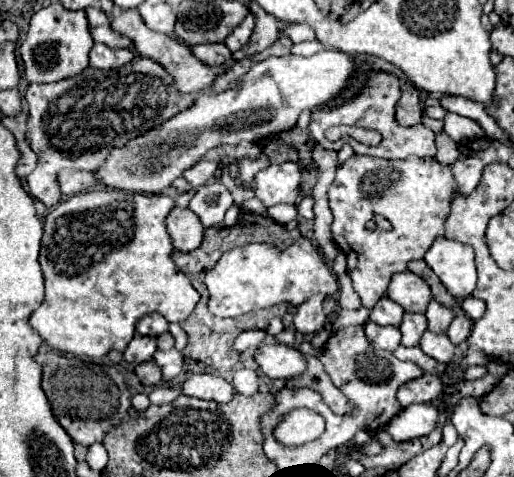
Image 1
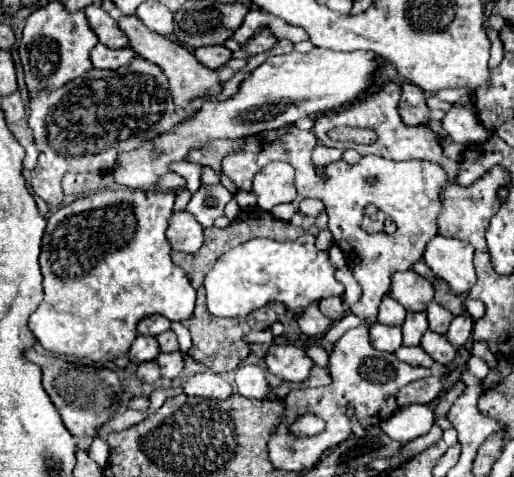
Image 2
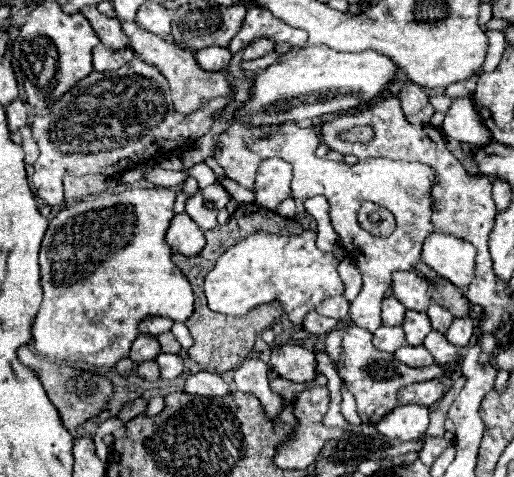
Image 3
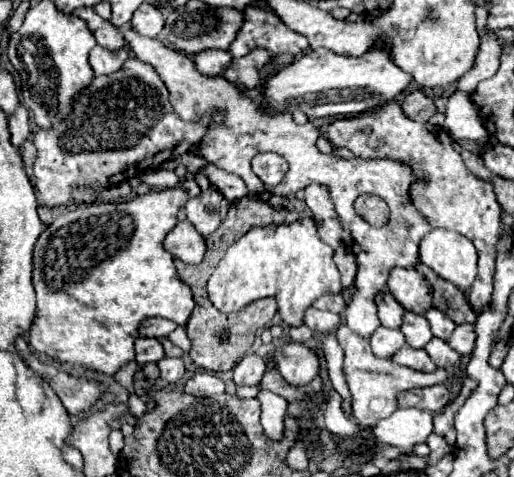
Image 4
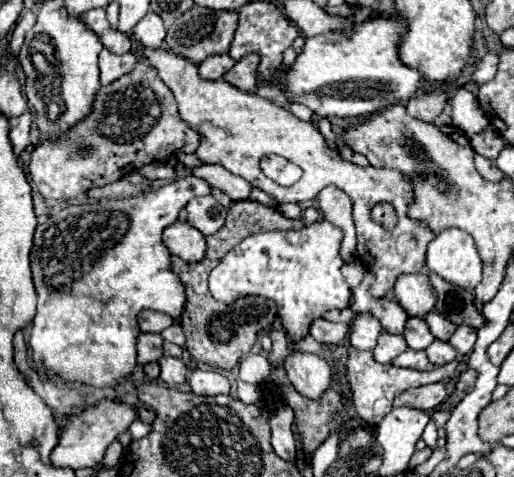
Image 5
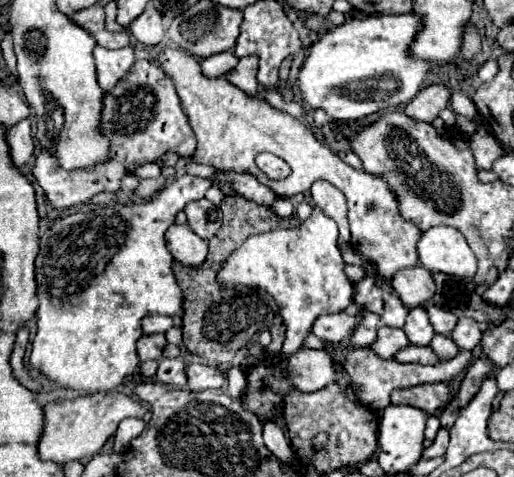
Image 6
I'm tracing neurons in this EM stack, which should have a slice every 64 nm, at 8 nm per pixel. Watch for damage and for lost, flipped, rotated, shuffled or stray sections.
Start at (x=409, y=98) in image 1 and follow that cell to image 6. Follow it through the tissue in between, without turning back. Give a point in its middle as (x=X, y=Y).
(x=433, y=99)

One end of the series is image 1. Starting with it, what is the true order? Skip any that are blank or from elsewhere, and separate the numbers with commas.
1, 2, 3, 4, 5, 6

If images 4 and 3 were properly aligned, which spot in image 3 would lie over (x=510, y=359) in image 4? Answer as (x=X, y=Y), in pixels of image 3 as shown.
(x=507, y=352)

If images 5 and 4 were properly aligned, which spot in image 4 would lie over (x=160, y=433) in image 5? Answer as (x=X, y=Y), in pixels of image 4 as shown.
(x=158, y=430)

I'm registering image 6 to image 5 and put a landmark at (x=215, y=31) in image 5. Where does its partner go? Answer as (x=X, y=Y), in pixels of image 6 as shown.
(x=220, y=24)

